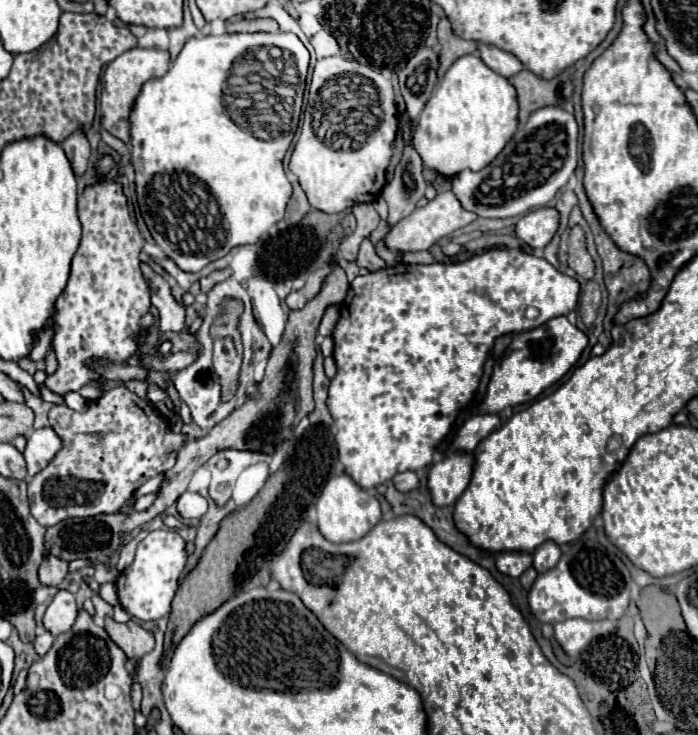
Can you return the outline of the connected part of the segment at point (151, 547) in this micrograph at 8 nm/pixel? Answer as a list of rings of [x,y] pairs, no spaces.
[[[172,530],[150,532],[136,550],[134,562],[116,580],[118,598],[124,610],[138,620],[158,620],[170,612],[170,602],[176,592],[176,582],[186,566],[186,542]]]

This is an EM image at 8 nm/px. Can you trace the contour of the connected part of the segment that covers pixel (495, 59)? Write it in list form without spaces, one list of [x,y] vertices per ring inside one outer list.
[[[480,44],[478,50],[480,50],[482,62],[484,62],[488,68],[492,68],[494,72],[498,72],[500,76],[504,76],[504,78],[510,78],[510,76],[518,74],[518,72],[524,68],[522,62],[520,62],[514,54],[504,52],[504,50],[496,48],[496,46]]]

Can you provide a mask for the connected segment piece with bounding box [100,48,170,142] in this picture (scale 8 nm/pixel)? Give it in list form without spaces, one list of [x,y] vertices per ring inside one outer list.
[[[132,48],[106,66],[104,78],[102,78],[100,108],[102,108],[102,126],[110,134],[120,138],[122,142],[130,140],[130,112],[134,106],[134,100],[138,98],[138,92],[142,90],[142,84],[148,80],[164,76],[168,72],[168,66],[170,66],[170,54],[168,52],[146,50],[146,48]]]

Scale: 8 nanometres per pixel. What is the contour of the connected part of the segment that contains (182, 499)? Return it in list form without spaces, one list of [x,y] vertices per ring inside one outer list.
[[[186,490],[182,496],[178,496],[178,500],[176,500],[176,510],[178,510],[178,514],[180,514],[182,518],[198,520],[200,516],[206,514],[208,502],[206,502],[200,494]]]

